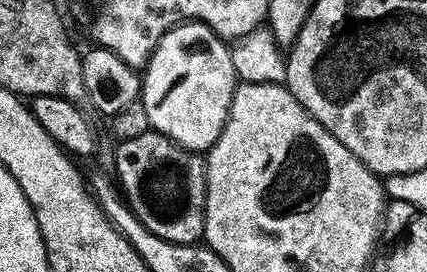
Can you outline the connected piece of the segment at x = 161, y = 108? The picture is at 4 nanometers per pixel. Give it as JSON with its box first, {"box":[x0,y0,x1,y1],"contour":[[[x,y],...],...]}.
{"box":[139,20,239,152],"contour":[[[196,20],[180,22],[173,26],[159,40],[149,65],[143,71],[141,79],[141,96],[139,106],[145,109],[148,125],[158,134],[167,136],[178,142],[183,148],[207,152],[219,140],[223,128],[227,124],[227,116],[231,108],[233,93],[237,91],[239,79],[235,72],[235,64],[231,64],[231,49],[226,39],[207,28],[207,24]]]}

